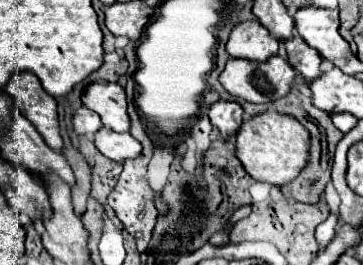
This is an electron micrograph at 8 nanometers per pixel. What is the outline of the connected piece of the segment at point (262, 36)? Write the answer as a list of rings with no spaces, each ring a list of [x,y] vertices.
[[[248,20],[234,26],[226,44],[226,52],[232,58],[262,62],[278,54],[278,46],[280,42],[274,40],[274,36],[270,36],[270,32],[266,32],[258,20]]]

